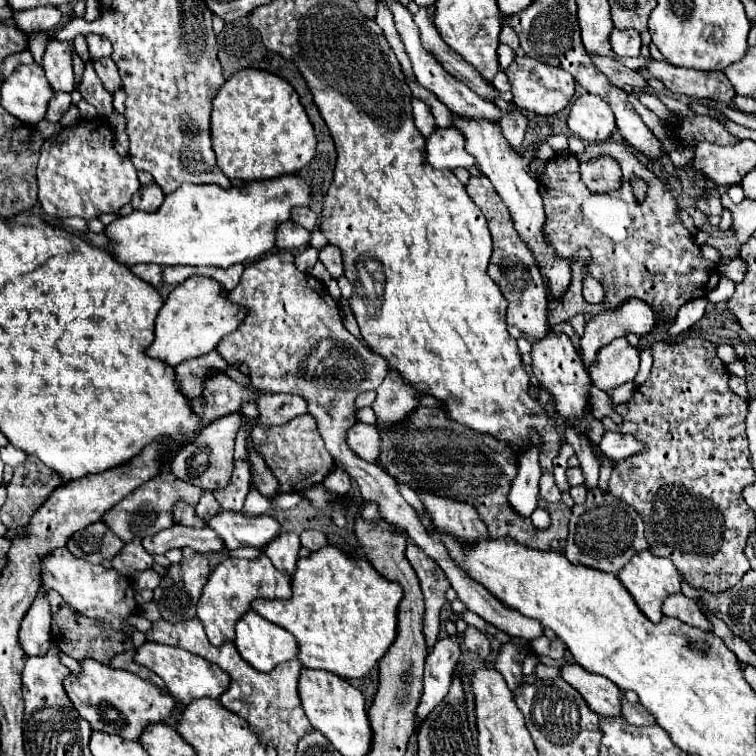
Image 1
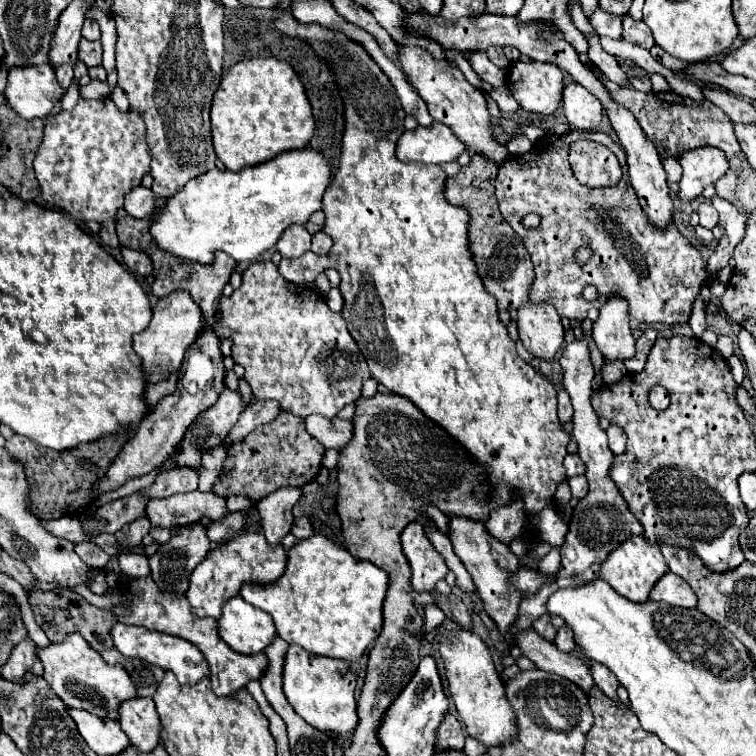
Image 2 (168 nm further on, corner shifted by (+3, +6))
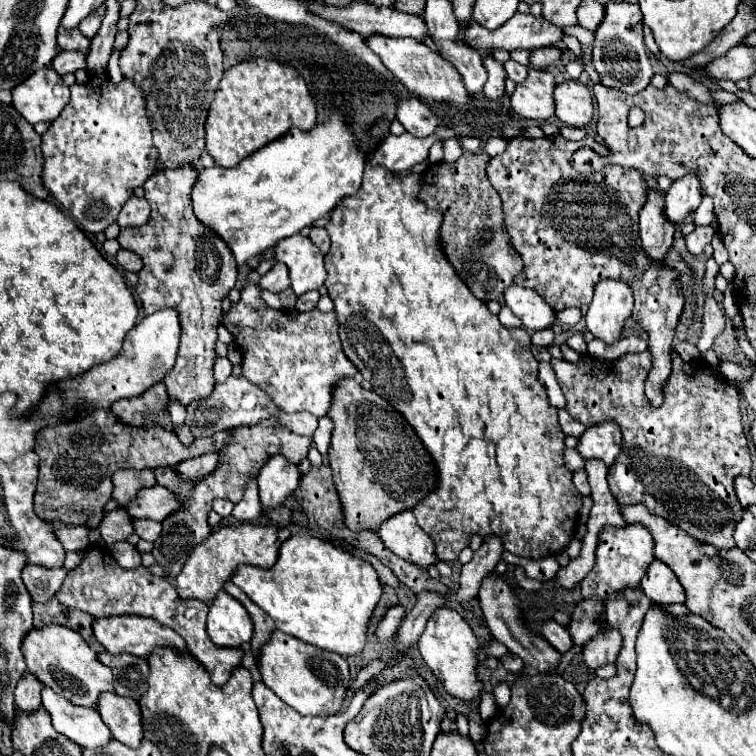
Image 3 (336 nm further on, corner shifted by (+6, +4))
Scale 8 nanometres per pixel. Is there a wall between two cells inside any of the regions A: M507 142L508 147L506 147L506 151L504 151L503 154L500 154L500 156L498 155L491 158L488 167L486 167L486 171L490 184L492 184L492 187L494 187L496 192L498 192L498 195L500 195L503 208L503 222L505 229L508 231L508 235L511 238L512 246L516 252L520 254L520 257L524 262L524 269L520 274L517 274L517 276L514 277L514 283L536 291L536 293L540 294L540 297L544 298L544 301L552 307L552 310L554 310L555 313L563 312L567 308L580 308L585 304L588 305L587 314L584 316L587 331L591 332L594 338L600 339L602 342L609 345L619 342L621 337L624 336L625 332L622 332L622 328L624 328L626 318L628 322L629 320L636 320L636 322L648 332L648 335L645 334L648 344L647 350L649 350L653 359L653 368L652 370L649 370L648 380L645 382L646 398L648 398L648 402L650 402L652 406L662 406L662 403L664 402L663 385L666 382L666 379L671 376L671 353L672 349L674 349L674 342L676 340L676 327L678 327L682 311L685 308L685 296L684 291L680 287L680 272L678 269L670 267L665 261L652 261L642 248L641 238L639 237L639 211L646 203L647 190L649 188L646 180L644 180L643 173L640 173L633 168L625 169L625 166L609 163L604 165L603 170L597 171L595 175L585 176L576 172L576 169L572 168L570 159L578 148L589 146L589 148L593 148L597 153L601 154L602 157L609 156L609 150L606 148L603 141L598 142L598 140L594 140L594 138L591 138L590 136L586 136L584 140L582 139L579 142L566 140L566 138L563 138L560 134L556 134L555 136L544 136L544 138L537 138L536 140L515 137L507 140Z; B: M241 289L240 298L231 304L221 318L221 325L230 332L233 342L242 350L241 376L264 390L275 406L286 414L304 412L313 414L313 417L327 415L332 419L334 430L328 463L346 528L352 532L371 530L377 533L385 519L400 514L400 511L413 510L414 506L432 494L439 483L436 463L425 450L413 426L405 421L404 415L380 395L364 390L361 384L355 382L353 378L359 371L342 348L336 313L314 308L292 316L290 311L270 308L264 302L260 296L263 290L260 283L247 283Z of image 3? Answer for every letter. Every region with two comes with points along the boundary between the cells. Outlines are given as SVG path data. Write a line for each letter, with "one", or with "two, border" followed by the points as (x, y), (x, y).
A: two, border (589, 305), (593, 289), (603, 279), (623, 281), (632, 290), (630, 319)
B: two, border (352, 378), (345, 377), (333, 389), (331, 405), (327, 415)

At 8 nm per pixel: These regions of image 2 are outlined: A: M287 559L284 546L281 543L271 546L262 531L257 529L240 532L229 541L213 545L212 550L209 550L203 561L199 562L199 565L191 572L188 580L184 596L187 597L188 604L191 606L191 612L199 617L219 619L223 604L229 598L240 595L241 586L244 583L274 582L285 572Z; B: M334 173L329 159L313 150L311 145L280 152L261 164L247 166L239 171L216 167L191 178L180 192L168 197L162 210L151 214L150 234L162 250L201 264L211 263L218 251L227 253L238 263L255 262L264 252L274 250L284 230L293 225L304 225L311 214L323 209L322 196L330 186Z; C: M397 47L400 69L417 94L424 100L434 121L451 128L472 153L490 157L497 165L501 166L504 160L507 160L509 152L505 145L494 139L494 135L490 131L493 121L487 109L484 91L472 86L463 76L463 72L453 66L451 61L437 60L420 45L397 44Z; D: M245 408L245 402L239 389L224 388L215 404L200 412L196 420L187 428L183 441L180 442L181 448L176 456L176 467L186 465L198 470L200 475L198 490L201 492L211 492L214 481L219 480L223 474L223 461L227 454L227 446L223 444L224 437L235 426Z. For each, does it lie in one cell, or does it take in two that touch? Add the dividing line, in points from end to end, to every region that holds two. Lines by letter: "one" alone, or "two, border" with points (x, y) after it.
A: one
B: one
C: one
D: two, border (222, 444), (206, 448), (200, 454), (199, 471)

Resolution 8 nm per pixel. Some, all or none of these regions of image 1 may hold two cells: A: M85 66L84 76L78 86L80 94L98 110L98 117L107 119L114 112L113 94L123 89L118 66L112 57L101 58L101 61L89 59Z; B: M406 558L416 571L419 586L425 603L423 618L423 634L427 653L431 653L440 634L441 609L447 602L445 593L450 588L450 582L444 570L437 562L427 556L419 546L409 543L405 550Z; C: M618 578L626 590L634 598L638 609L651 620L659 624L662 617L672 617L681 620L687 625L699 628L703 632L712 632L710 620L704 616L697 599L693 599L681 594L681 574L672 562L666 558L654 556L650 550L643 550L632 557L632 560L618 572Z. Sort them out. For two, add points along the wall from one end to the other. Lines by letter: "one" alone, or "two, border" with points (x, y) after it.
A: two, border (93, 61), (93, 70), (98, 79), (103, 87), (112, 95)
B: one
C: two, border (680, 593), (670, 595), (662, 603), (661, 612), (664, 615)

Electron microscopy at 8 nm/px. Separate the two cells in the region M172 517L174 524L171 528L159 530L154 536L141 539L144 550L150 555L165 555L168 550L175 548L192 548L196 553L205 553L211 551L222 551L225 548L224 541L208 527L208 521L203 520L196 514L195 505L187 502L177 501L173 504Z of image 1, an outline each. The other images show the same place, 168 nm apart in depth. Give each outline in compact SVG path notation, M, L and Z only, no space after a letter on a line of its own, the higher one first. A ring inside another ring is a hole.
M175 502L173 504L172 517L176 524L198 529L207 529L208 527L208 521L203 520L196 514L195 505L187 502Z
M174 523L171 528L159 530L154 536L141 539L144 550L150 555L165 555L168 550L175 548L192 548L196 553L222 551L224 541L211 530L191 528Z

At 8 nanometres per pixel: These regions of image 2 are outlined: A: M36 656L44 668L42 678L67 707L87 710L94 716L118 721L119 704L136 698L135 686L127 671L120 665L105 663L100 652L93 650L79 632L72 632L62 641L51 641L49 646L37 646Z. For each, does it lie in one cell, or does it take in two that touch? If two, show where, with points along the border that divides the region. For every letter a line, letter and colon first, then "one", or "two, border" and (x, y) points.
A: one

